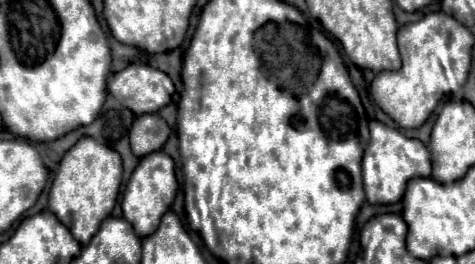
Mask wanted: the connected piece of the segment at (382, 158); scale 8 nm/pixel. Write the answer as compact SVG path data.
M378 120L370 122L370 142L362 158L364 190L370 204L394 204L400 202L406 190L406 182L416 176L430 176L430 152L414 138L400 134L396 128L388 128Z

